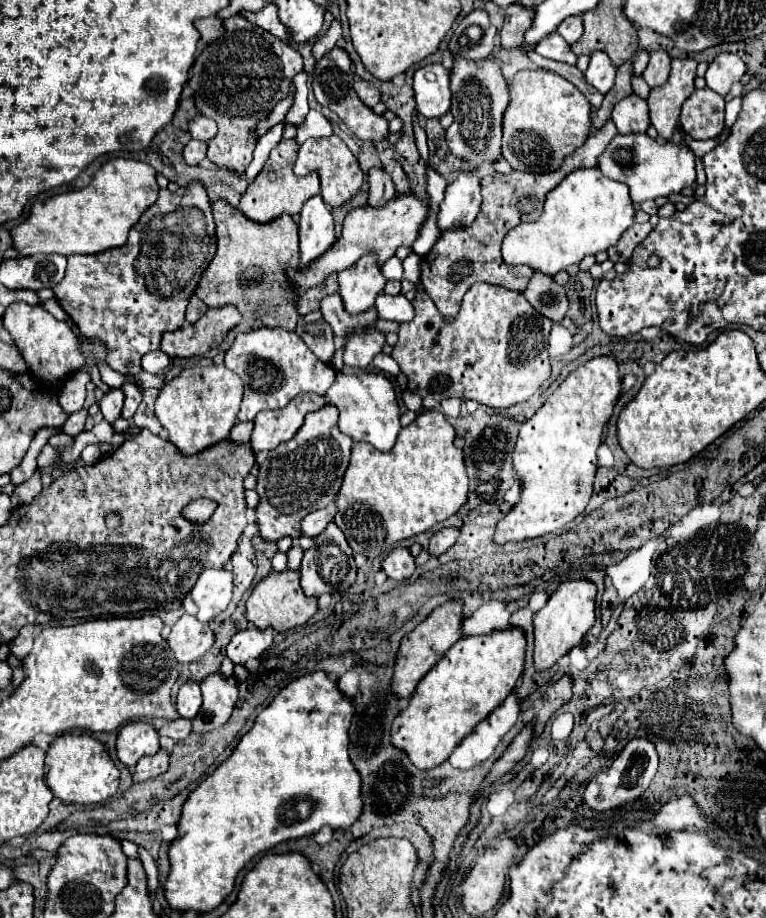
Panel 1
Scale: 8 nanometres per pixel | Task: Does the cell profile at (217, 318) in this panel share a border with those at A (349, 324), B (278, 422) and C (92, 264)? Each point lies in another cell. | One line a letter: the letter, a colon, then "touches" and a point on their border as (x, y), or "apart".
A: apart
B: apart
C: touches (169, 331)

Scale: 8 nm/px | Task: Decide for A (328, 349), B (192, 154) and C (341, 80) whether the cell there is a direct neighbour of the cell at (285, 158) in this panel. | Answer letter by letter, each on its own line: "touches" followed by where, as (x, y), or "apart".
A: apart
B: apart
C: apart

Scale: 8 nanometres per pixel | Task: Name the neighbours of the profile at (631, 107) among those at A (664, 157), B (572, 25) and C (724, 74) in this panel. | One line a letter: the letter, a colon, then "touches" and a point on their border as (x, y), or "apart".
A: touches (631, 132)
B: apart
C: apart

